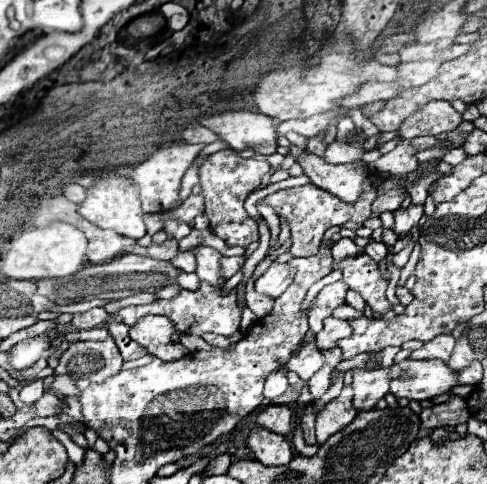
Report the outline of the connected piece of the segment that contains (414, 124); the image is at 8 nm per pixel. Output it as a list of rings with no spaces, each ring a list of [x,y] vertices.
[[[445,100],[429,102],[415,114],[411,114],[399,128],[401,138],[417,138],[427,134],[441,134],[453,132],[463,124],[463,116]]]

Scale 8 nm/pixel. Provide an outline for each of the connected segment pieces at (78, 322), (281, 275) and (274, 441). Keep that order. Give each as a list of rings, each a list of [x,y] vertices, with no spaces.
[[[93,308],[89,312],[83,312],[83,314],[75,314],[73,320],[71,320],[71,326],[77,328],[77,330],[83,330],[83,328],[95,328],[95,326],[101,326],[103,322],[107,322],[109,314],[105,308]]]
[[[273,262],[269,266],[269,270],[255,282],[255,290],[271,296],[275,300],[289,288],[291,280],[293,280],[293,270],[289,270],[287,264]]]
[[[259,426],[251,430],[247,438],[247,448],[255,452],[257,460],[265,466],[287,466],[293,458],[293,446],[289,438],[269,434],[269,430],[261,430]]]

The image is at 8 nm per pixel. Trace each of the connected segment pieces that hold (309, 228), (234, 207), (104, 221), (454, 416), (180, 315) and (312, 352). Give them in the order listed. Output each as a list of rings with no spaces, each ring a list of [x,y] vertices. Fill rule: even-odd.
[[[377,174],[369,176],[369,188],[365,194],[361,194],[361,202],[357,204],[345,204],[339,198],[333,198],[333,194],[319,190],[313,184],[299,186],[293,190],[279,190],[275,194],[269,194],[263,202],[267,202],[271,208],[275,208],[277,216],[283,218],[291,230],[291,256],[309,256],[317,252],[317,244],[321,244],[321,238],[327,228],[331,226],[343,226],[347,222],[363,224],[371,216],[371,202],[377,198],[377,188],[383,184],[383,178]]]
[[[233,148],[211,154],[207,158],[207,162],[201,166],[201,186],[203,186],[203,194],[205,194],[205,216],[211,222],[211,230],[217,236],[221,236],[227,242],[227,246],[247,248],[249,244],[259,240],[257,222],[247,216],[243,202],[249,196],[249,192],[261,184],[263,174],[269,170],[271,170],[271,166],[267,160],[257,160],[253,156],[243,158]]]
[[[121,174],[99,176],[95,186],[91,186],[87,190],[87,198],[79,206],[79,214],[85,220],[89,220],[91,224],[95,224],[99,228],[105,228],[105,230],[115,230],[121,236],[129,236],[129,238],[139,240],[147,234],[145,224],[143,224],[141,202],[137,198],[137,188],[127,180],[127,176],[121,176]]]
[[[453,396],[447,404],[437,404],[433,408],[425,408],[421,414],[421,428],[433,430],[437,426],[455,426],[459,422],[469,422],[471,414],[467,402],[461,396]]]
[[[203,282],[197,292],[181,290],[181,294],[177,298],[159,300],[159,302],[153,302],[147,306],[125,306],[119,312],[115,312],[113,316],[117,320],[121,320],[123,324],[133,326],[145,314],[161,314],[161,316],[171,318],[175,322],[175,326],[179,328],[179,332],[182,333],[200,337],[205,332],[213,332],[213,334],[221,334],[221,336],[233,336],[239,330],[239,322],[241,322],[241,310],[237,306],[237,296],[235,296],[235,292],[231,292],[229,296],[221,296],[219,290],[221,290],[221,286],[209,286],[207,282]],[[189,300],[197,300],[197,302],[189,302]]]
[[[311,332],[305,336],[303,346],[299,348],[299,354],[291,358],[291,362],[285,366],[287,370],[293,370],[301,376],[301,380],[309,380],[321,366],[325,364],[323,352],[313,344]]]

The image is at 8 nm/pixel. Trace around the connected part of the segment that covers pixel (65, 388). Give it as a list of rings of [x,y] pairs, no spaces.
[[[57,376],[57,380],[51,386],[47,386],[45,390],[55,390],[63,396],[79,396],[79,390],[77,390],[75,382],[69,376]]]

